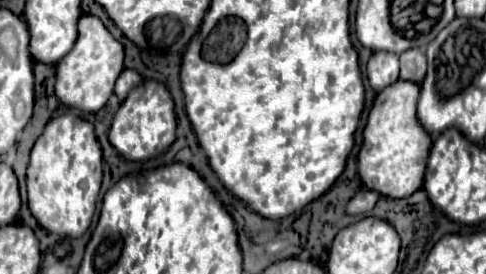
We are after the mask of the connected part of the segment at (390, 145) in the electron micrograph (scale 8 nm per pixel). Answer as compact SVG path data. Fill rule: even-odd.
M398 80L394 86L378 92L364 128L364 144L358 154L358 174L368 190L388 198L408 198L414 190L422 188L432 138L416 118L418 94L420 86L406 80Z

